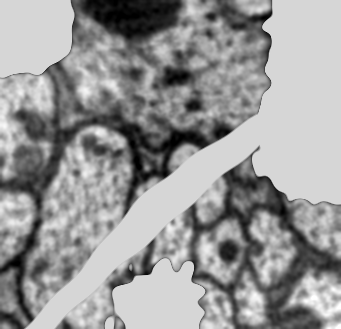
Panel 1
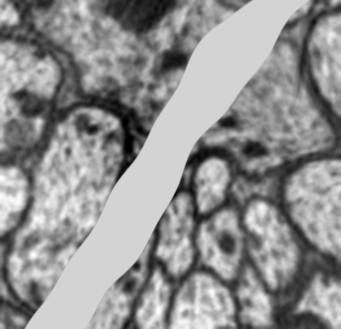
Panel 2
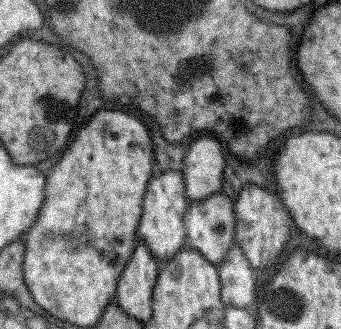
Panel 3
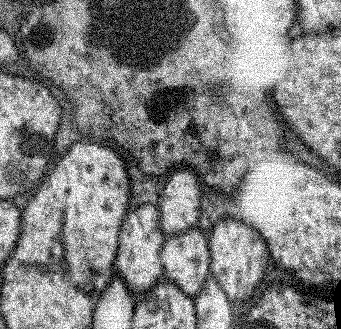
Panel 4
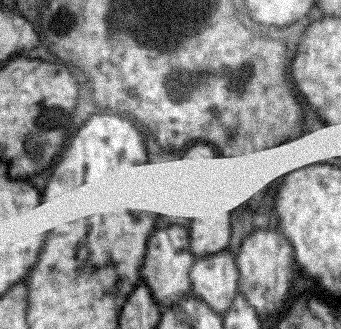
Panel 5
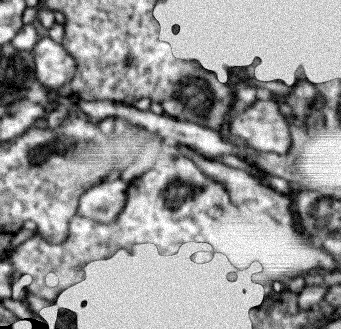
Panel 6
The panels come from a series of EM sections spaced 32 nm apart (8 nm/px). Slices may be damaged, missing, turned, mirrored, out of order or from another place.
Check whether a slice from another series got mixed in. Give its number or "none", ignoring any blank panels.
6

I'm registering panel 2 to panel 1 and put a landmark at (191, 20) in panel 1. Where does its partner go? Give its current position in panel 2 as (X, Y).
(186, 1)

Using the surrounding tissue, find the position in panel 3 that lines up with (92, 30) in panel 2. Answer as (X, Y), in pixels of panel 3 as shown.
(110, 29)

